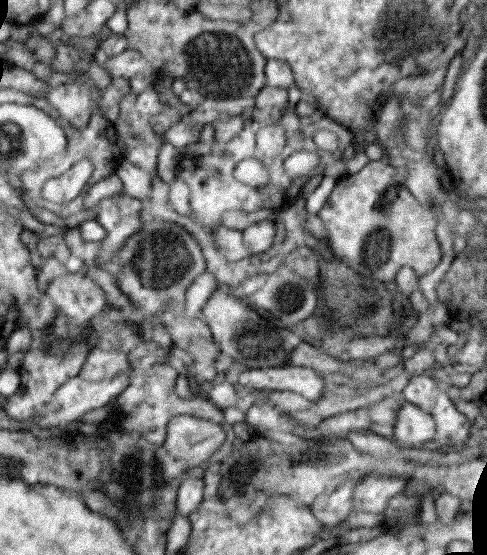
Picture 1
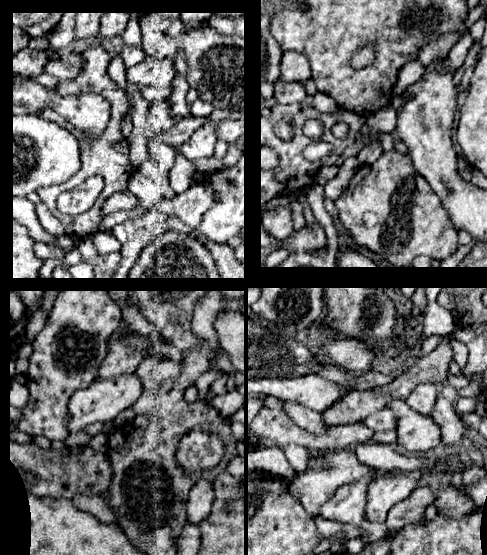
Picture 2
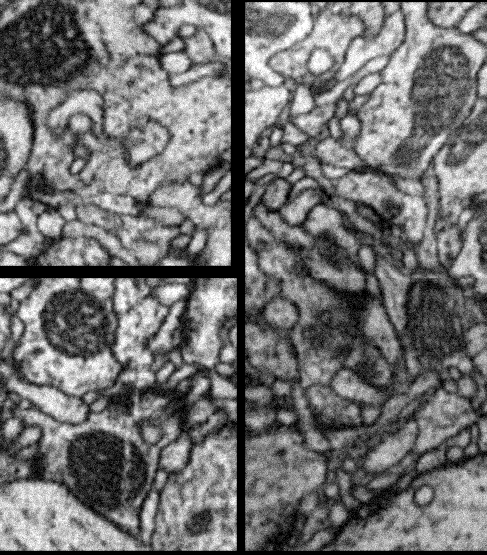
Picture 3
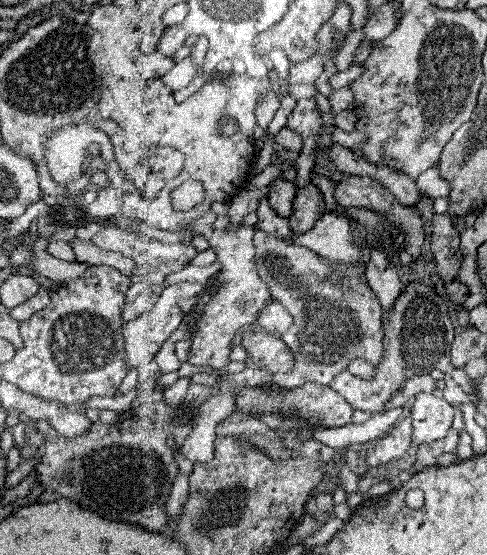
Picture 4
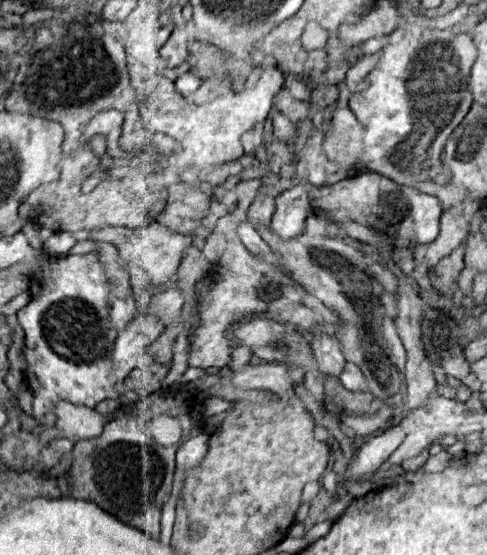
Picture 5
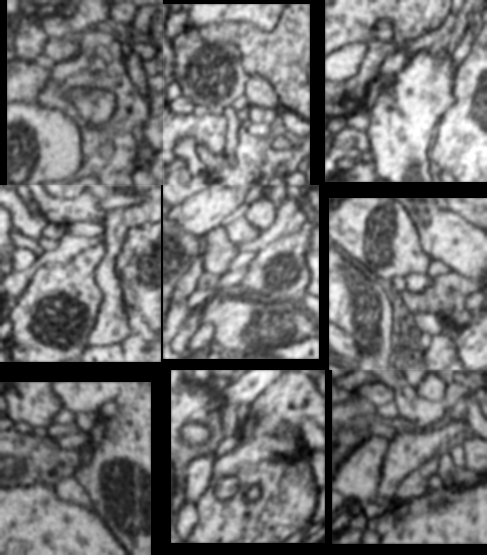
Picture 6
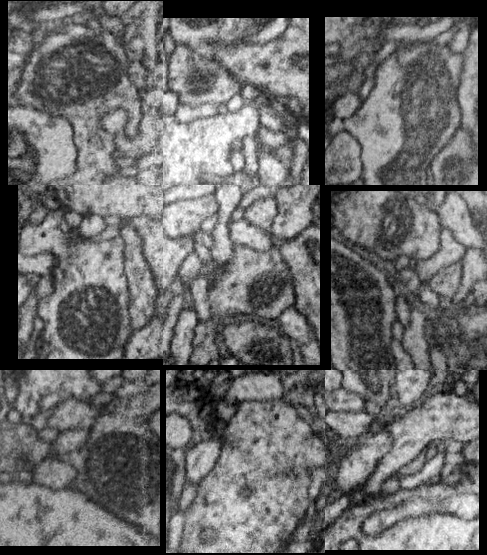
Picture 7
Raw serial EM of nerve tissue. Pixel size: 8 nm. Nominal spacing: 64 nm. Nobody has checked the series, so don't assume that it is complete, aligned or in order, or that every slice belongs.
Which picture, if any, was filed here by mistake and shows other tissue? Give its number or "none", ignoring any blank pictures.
none

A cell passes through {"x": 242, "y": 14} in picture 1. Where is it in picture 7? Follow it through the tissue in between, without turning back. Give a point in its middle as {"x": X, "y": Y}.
{"x": 350, "y": 21}

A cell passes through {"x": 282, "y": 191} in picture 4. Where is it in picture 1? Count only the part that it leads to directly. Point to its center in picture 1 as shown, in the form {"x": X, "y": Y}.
{"x": 258, "y": 239}

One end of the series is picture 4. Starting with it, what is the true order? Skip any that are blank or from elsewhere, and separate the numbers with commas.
4, 3, 5, 7, 6, 2, 1

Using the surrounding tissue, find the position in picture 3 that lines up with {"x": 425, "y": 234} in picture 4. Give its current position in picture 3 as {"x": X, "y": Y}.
{"x": 422, "y": 222}

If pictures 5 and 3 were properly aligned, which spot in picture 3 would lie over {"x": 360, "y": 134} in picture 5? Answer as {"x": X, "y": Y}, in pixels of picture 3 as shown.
{"x": 366, "y": 137}

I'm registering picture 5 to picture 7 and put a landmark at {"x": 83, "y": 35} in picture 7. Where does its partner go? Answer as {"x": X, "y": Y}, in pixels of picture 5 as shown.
{"x": 85, "y": 37}

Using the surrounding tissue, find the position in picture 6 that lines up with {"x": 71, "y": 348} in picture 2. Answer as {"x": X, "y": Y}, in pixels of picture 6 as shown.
{"x": 53, "y": 321}

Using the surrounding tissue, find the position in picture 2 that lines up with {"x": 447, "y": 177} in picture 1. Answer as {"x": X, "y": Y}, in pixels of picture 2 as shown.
{"x": 464, "y": 166}

